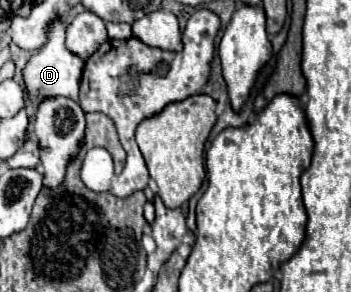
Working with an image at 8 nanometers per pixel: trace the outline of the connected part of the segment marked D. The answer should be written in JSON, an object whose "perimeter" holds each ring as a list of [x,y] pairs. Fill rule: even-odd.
{"perimeter":[[[54,18],[50,22],[50,26],[46,26],[46,44],[32,54],[32,58],[28,60],[28,64],[22,70],[22,78],[24,78],[24,88],[28,92],[28,100],[32,104],[32,108],[36,110],[38,104],[44,98],[54,98],[54,96],[68,96],[72,100],[78,100],[78,84],[80,84],[80,76],[82,76],[82,66],[84,62],[70,54],[66,50],[64,44],[64,20],[62,18]]]}

